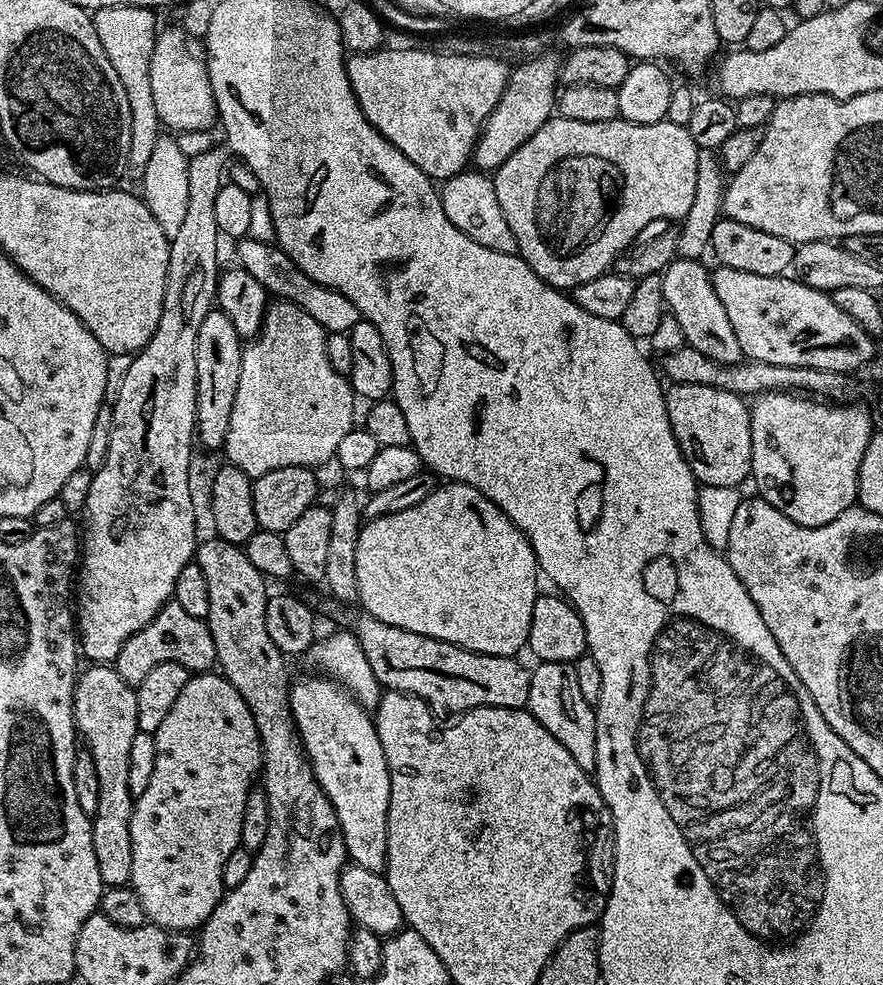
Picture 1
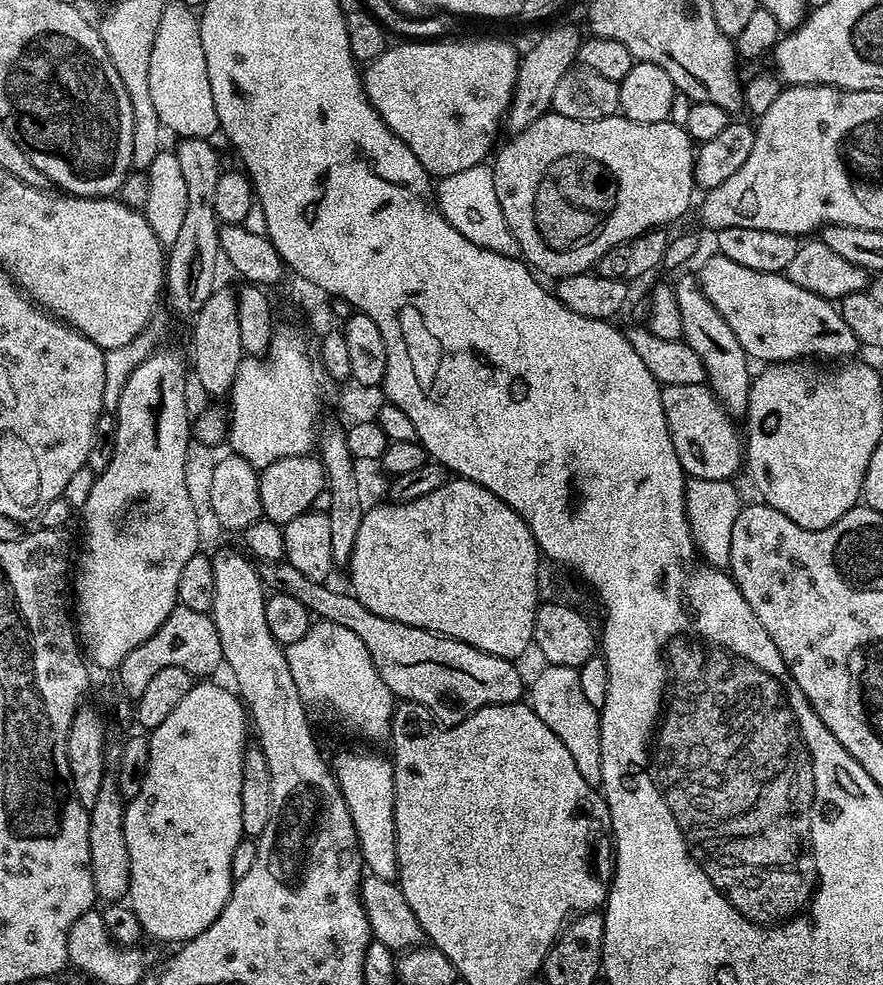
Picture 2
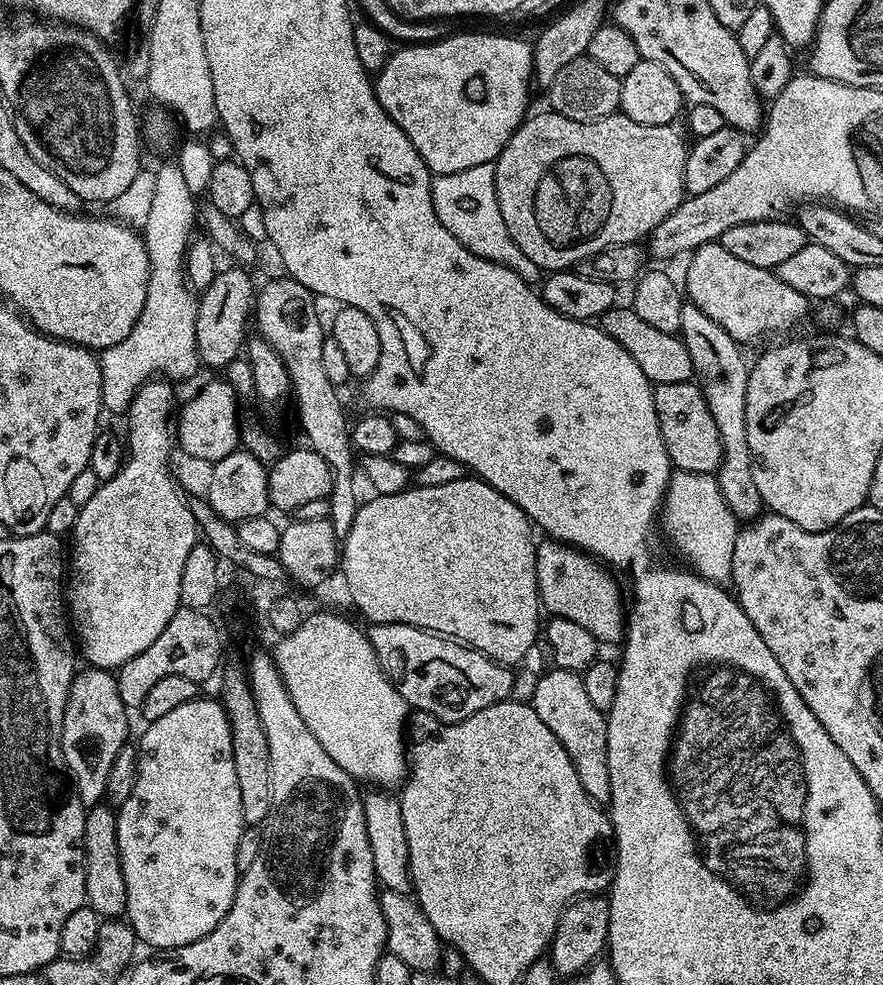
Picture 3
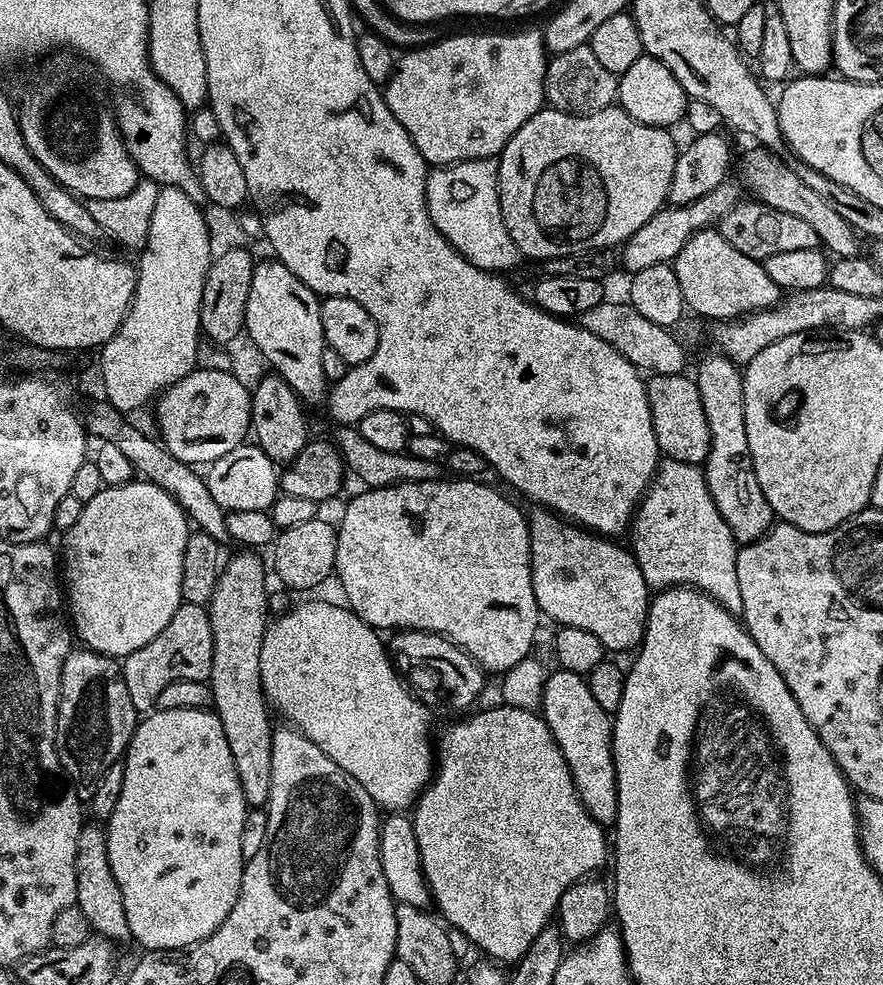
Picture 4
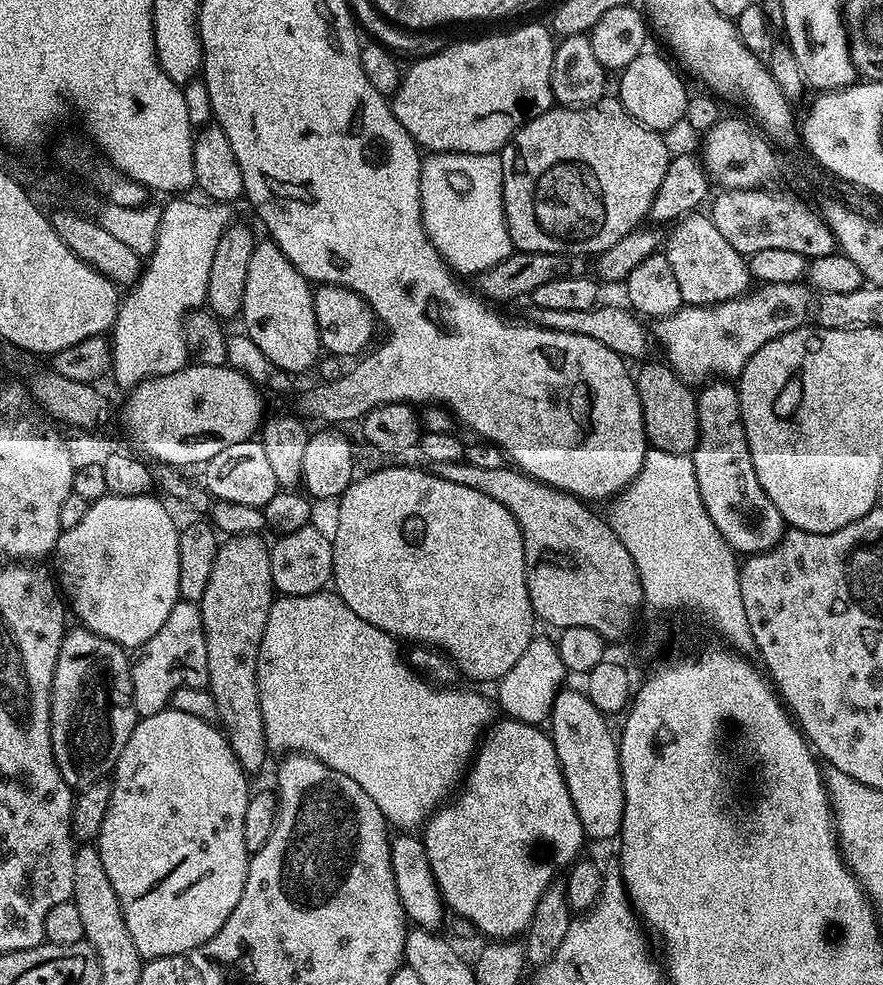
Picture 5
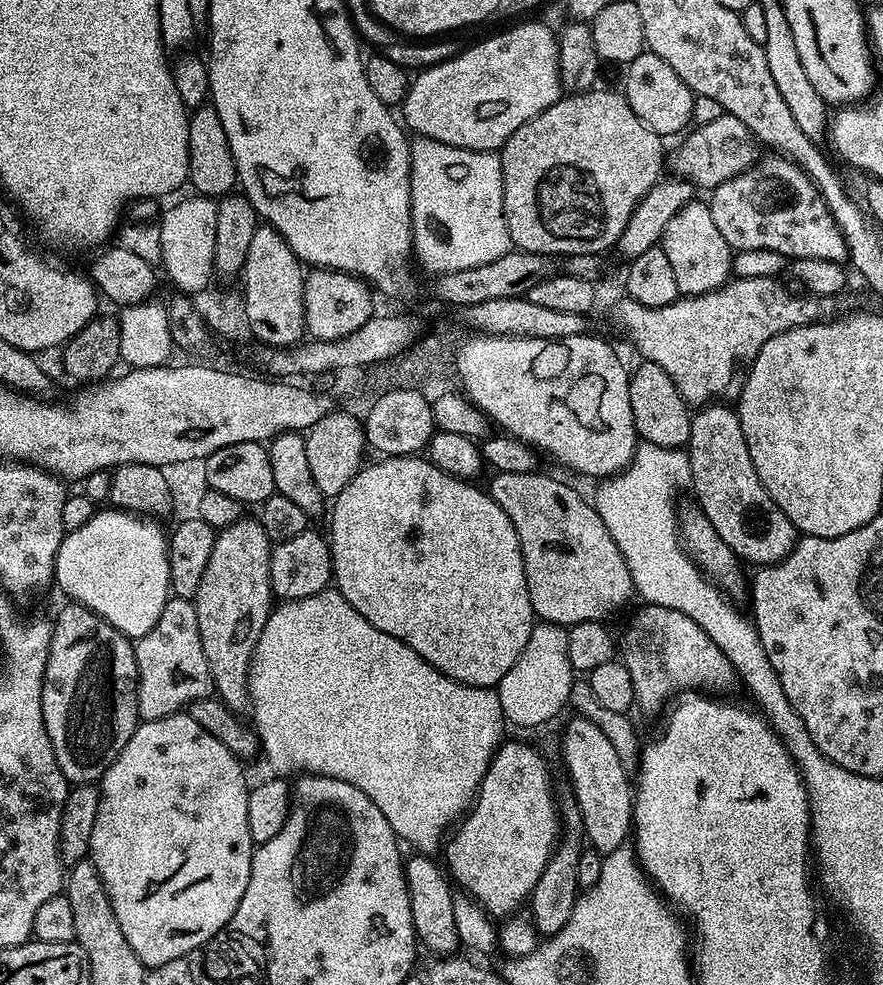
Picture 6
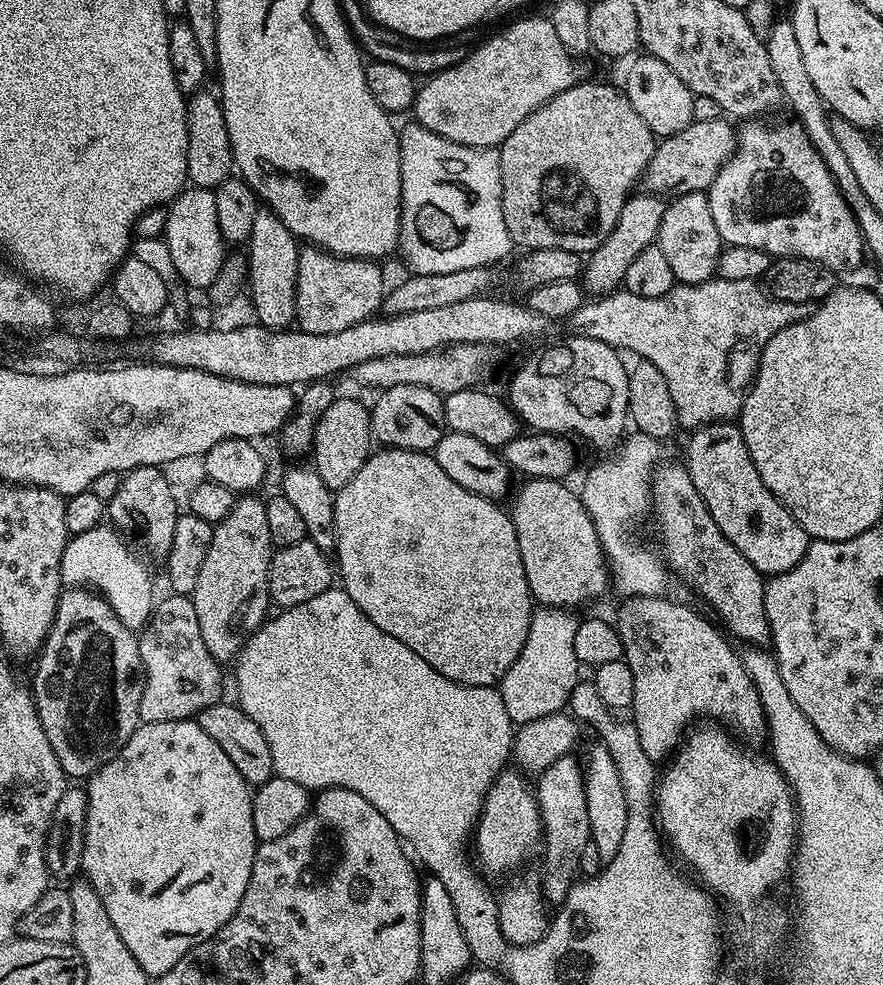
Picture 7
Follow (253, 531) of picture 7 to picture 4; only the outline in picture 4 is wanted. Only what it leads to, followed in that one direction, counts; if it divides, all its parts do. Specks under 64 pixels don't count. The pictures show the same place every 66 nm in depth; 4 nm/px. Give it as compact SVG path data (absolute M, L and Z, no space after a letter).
M240 550L232 561L223 565L214 594L207 604L210 630L212 631L212 708L216 717L226 730L226 742L230 746L230 755L234 757L234 770L238 770L238 782L242 782L244 800L253 809L260 810L268 803L270 794L270 766L272 765L272 733L274 723L268 717L270 705L264 695L260 677L260 651L262 638L268 629L268 580L264 577L264 564L252 550Z

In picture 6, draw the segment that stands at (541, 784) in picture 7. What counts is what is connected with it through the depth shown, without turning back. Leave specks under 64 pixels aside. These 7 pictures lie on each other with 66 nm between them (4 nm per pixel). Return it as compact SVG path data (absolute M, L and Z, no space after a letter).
M570 794L559 797L558 811L562 835L559 837L556 847L552 849L552 857L546 862L546 866L542 870L542 878L538 878L530 897L532 925L536 928L537 933L544 938L558 934L558 930L562 930L562 926L570 918L570 910L574 908L577 896L582 891L578 886L578 862L580 855L586 851L582 814L578 810L576 799Z

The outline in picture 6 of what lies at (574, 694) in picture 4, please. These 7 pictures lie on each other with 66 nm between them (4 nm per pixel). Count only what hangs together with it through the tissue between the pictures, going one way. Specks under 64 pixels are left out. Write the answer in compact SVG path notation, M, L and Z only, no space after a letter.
M579 714L564 728L560 736L560 752L564 755L564 764L568 767L568 780L572 783L570 795L576 799L578 810L582 814L585 841L595 851L607 854L625 847L627 838L633 831L632 802L634 784L629 769L622 766L610 738L602 734L594 722Z

